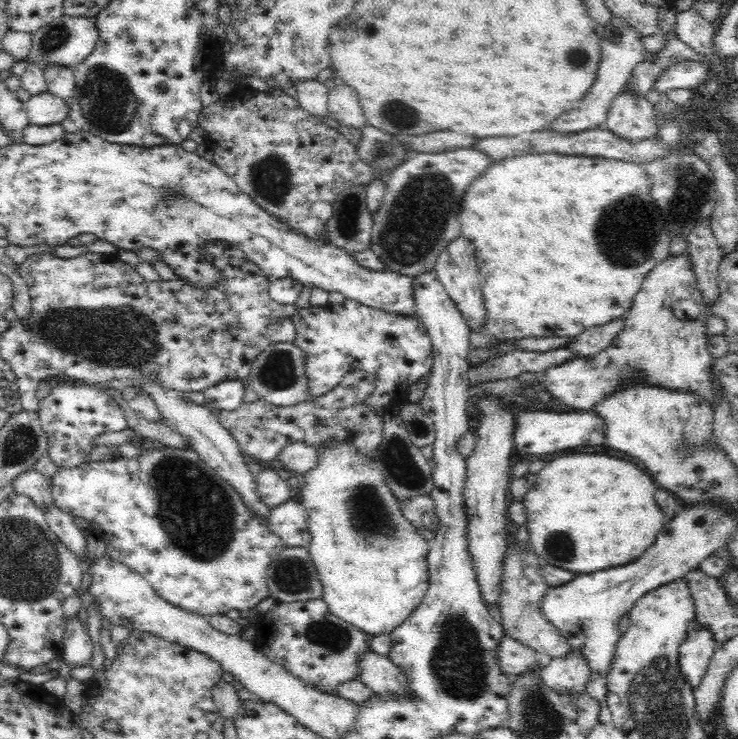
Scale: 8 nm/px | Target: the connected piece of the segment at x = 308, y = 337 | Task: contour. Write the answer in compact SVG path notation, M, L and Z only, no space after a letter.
M358 302L328 304L327 306L309 306L301 308L291 318L295 328L293 344L302 350L305 359L305 376L307 377L308 395L314 399L330 392L344 379L348 372L362 370L374 378L374 391L365 398L364 405L372 410L382 408L399 410L403 405L409 406L408 387L421 377L431 375L434 362L432 344L426 329L416 316L393 316L378 309L364 306Z

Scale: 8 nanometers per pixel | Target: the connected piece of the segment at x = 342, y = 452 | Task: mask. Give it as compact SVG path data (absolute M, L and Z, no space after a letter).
M326 445L319 449L319 459L316 466L311 472L304 475L304 486L300 488L302 496L301 503L304 505L307 518L307 529L310 533L310 542L308 554L316 567L318 579L322 583L322 600L326 603L328 610L333 616L344 620L344 623L352 624L358 630L366 633L368 636L376 636L379 634L389 635L396 627L403 624L416 610L416 607L424 600L426 591L429 587L429 570L427 563L427 554L429 547L426 545L426 539L419 535L415 524L412 524L402 512L401 502L395 497L395 494L386 485L384 476L376 463L372 459L364 459L352 445Z

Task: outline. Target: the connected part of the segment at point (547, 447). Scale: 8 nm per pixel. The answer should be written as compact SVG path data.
M528 409L516 415L518 424L513 432L517 456L523 454L552 454L558 450L578 446L602 446L606 442L607 428L595 411L556 412L548 409Z

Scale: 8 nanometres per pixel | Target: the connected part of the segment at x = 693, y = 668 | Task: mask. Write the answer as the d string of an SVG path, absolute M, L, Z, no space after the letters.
M694 622L679 646L679 667L687 683L696 688L706 674L718 644L709 628Z

